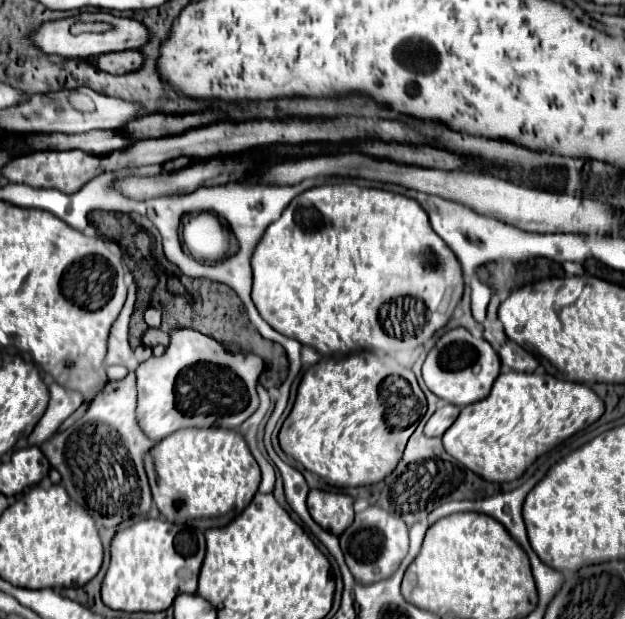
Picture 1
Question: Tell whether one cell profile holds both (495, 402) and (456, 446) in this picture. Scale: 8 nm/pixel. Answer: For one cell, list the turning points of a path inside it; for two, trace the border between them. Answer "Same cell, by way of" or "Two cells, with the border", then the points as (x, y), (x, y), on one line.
Same cell, by way of (450, 439)

